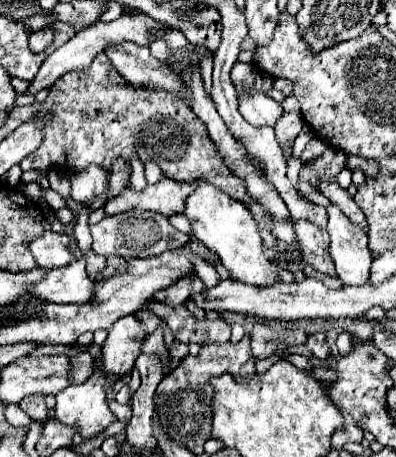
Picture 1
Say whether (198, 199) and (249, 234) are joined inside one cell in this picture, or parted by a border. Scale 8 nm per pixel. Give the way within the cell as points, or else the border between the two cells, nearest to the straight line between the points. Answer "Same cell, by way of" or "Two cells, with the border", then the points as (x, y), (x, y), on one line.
Same cell, by way of (223, 215)

